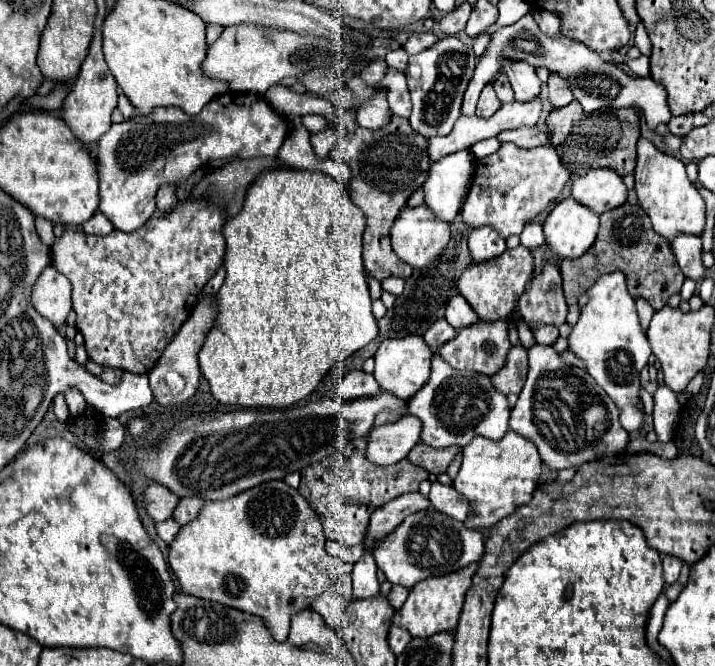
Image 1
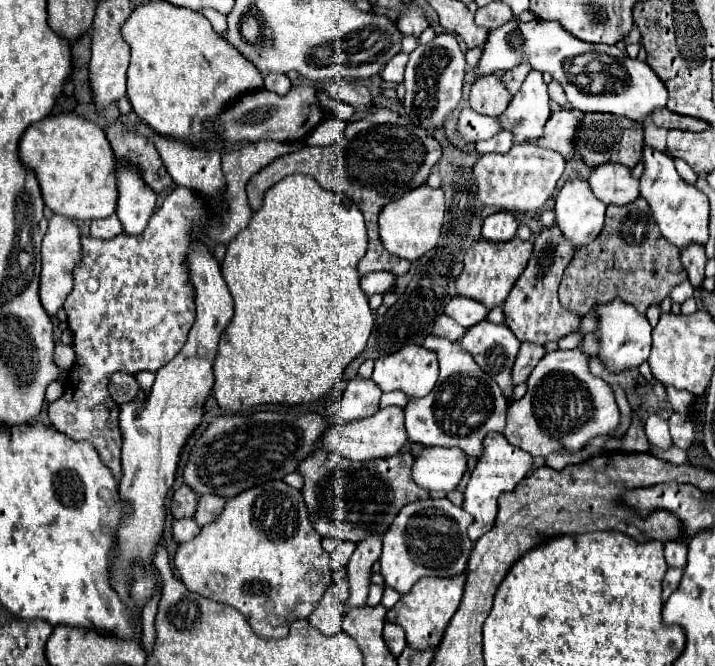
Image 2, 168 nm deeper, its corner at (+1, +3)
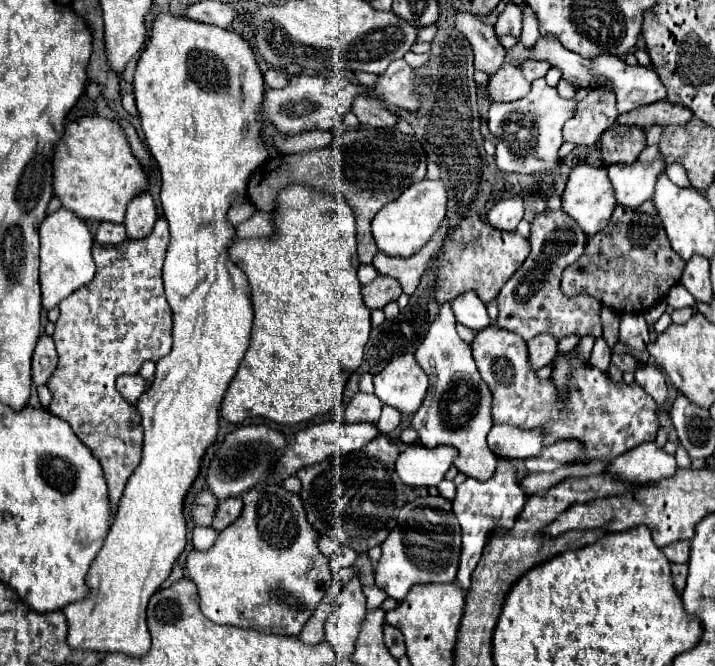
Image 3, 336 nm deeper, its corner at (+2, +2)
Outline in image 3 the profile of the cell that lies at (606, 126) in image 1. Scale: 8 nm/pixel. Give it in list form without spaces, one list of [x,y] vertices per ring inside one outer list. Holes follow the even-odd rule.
[[[613,126],[605,130],[599,138],[599,148],[609,164],[633,164],[639,152],[645,148],[645,130],[639,126]]]

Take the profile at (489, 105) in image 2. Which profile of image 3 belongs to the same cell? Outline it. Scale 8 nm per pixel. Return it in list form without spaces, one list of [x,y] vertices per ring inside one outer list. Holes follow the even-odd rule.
[[[503,64],[487,84],[489,98],[493,102],[513,102],[529,92],[529,82],[521,76],[519,66]]]

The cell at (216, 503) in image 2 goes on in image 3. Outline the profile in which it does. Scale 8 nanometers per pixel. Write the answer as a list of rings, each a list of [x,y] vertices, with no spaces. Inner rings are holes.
[[[227,498],[227,500],[221,500],[217,510],[215,510],[215,516],[213,516],[213,524],[211,528],[213,530],[223,530],[227,528],[241,512],[241,498]]]

